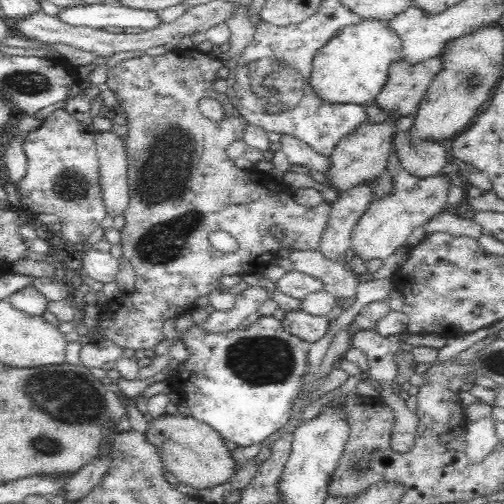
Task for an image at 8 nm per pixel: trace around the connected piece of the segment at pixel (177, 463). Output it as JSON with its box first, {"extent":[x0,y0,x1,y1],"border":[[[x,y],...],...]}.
{"extent":[147,414,238,490],"border":[[[178,414],[168,415],[154,419],[147,432],[148,442],[151,442],[158,451],[163,467],[176,477],[178,482],[206,490],[220,484],[230,483],[232,476],[238,470],[238,460],[232,456],[232,450],[226,447],[223,436],[208,424],[195,420],[192,416]]]}

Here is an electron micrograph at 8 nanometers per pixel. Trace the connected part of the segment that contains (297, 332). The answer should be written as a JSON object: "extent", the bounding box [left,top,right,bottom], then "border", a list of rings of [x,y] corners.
{"extent":[281,308,329,344],"border":[[[300,308],[297,311],[286,312],[285,319],[281,323],[286,332],[312,344],[326,334],[329,320],[327,317],[308,314]]]}

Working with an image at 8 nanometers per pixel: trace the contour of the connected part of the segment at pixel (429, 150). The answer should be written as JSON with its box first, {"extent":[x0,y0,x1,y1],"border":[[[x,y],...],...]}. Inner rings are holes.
{"extent":[396,132,448,179],"border":[[[406,132],[396,135],[398,155],[402,160],[402,167],[418,179],[430,178],[440,175],[444,166],[448,164],[448,152],[441,144],[422,142],[411,146],[407,140]]]}

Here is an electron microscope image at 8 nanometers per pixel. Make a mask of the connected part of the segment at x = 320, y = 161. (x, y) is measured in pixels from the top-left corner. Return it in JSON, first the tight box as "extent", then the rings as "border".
{"extent":[280,132,329,174],"border":[[[280,132],[280,144],[282,152],[286,155],[288,163],[292,165],[302,165],[310,169],[320,171],[320,174],[329,168],[329,160],[313,152],[308,144],[294,137],[293,135]]]}

